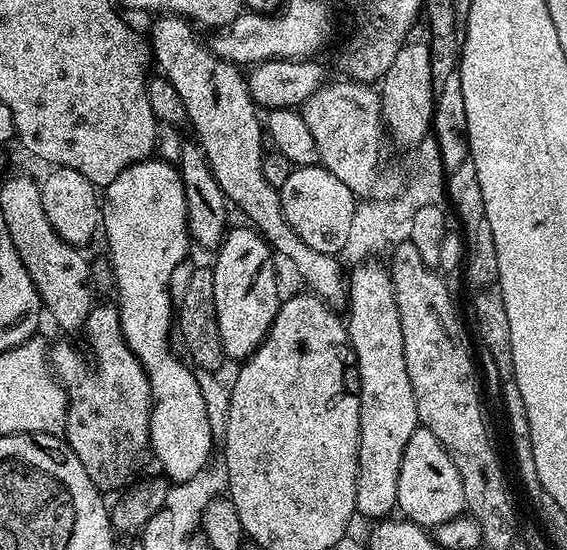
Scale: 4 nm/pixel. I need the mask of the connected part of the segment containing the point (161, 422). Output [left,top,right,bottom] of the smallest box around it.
[101,158,215,484]

